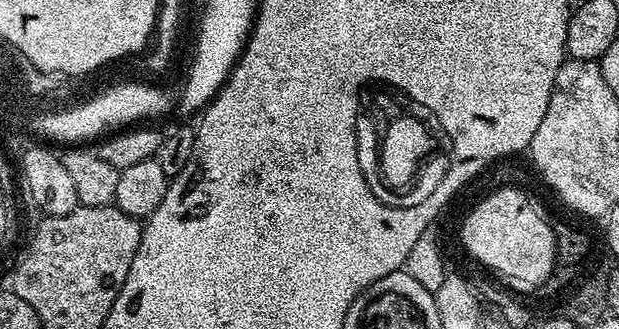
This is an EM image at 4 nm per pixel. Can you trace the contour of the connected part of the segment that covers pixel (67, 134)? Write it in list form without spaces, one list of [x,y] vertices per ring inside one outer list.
[[[109,86],[99,96],[73,108],[57,112],[41,112],[38,115],[36,113],[30,119],[29,126],[37,133],[43,134],[51,140],[63,142],[62,144],[81,144],[87,142],[85,140],[89,138],[98,139],[109,131],[148,121],[145,120],[147,118],[168,115],[171,112],[169,109],[171,100],[173,98],[169,92],[161,94],[161,91],[155,92],[151,88],[139,88],[139,86],[125,86],[125,88],[115,90]]]

